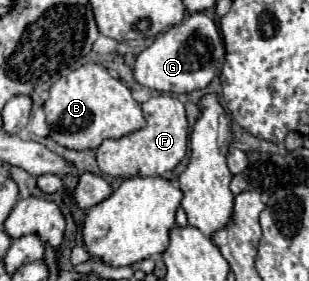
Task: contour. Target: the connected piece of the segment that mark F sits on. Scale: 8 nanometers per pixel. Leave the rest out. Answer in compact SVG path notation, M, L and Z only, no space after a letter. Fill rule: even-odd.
M154 96L142 104L146 118L146 128L136 130L118 140L104 140L96 152L98 168L114 178L132 178L132 176L164 176L174 170L188 152L188 118L182 102L174 96Z

